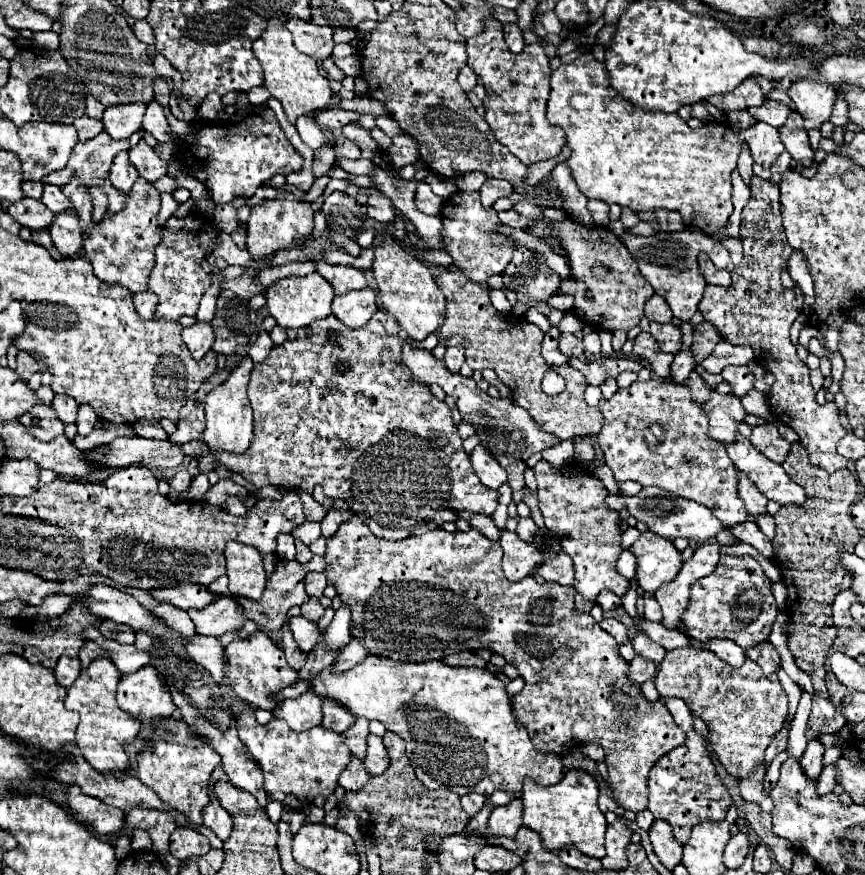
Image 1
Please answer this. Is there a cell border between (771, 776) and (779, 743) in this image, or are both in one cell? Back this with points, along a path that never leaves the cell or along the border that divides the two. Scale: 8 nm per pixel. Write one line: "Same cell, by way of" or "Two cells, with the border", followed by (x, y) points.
Two cells, with the border (767, 769), (768, 766), (772, 763), (772, 760), (780, 752), (783, 752), (786, 749)

